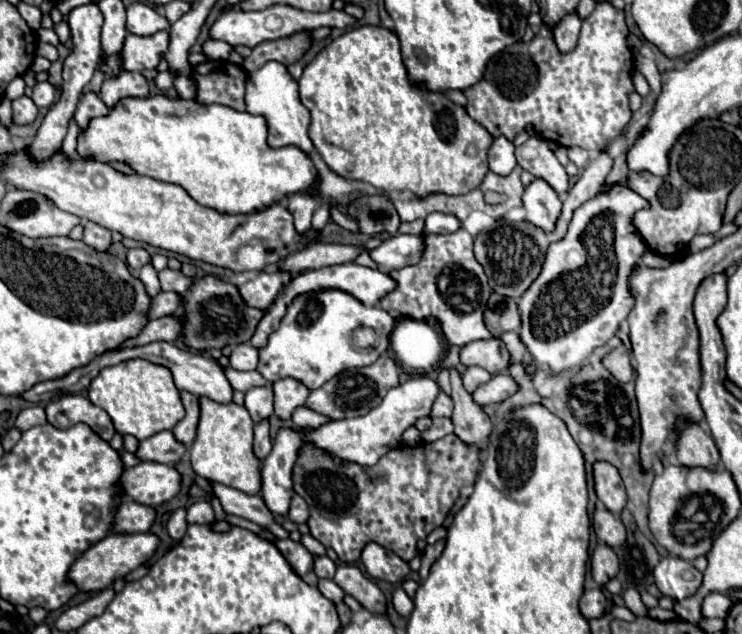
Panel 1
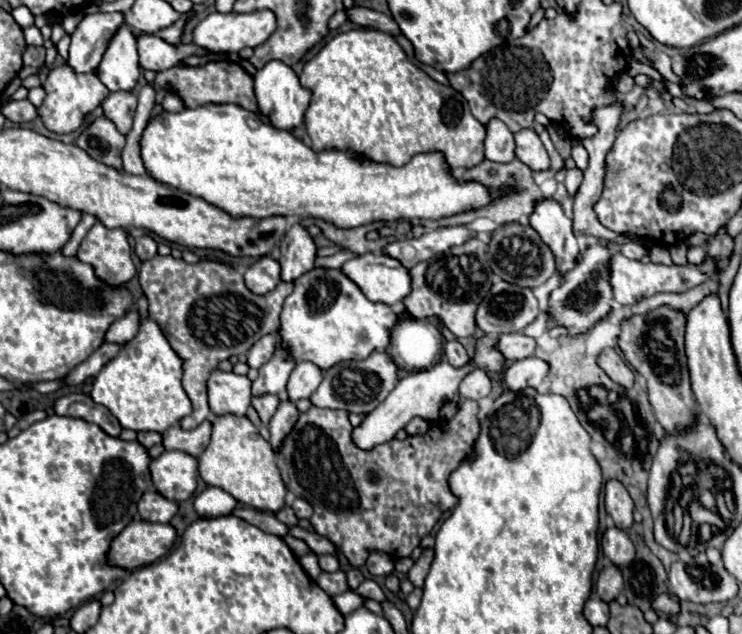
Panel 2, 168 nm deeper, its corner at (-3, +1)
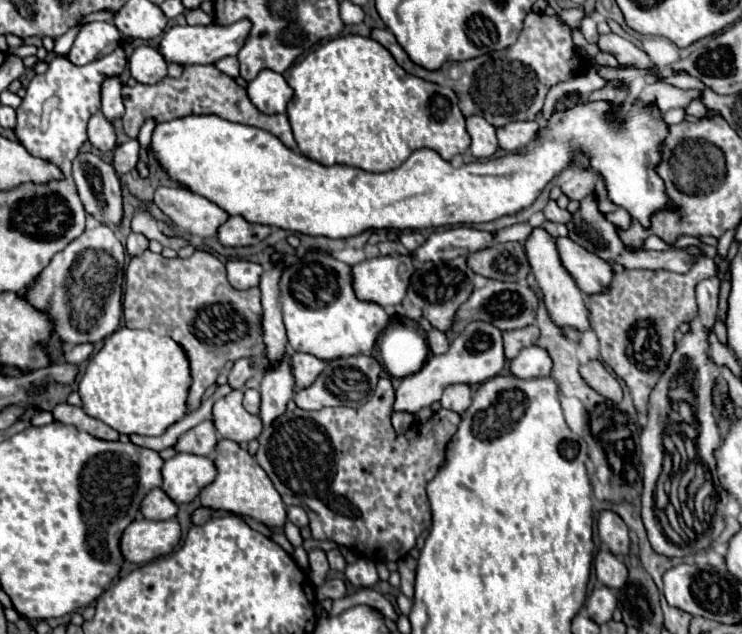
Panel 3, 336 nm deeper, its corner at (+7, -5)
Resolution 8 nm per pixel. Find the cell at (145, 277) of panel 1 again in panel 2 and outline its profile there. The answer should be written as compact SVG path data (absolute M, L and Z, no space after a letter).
M142 295L138 299L138 309L142 315L142 325L138 335L128 341L120 355L104 365L100 375L94 379L92 399L104 405L124 429L132 431L156 431L162 433L168 427L180 423L182 417L192 413L192 403L182 389L182 363L172 351L164 333L156 321L148 321L148 299Z

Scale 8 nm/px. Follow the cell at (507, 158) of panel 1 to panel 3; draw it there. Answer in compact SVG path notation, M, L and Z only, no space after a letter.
M478 115L466 117L466 131L472 137L470 151L476 159L488 159L496 153L498 149L498 139L496 139L496 129Z

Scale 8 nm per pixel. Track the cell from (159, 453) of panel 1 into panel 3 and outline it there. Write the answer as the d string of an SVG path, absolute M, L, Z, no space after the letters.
M208 419L192 427L190 431L186 431L178 439L176 451L194 453L194 455L212 455L216 451L216 445L218 445L218 433L216 433L214 423Z

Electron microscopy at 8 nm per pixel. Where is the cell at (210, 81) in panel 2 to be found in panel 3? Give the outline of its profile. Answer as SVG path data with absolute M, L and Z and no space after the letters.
M188 65L188 67L184 67L182 77L178 77L178 79L164 77L156 85L140 85L140 83L134 85L134 87L122 85L122 99L124 99L124 107L126 107L126 113L122 117L124 133L132 139L138 137L140 127L146 119L154 119L156 125L158 125L162 121L180 119L180 117L186 117L186 115L218 115L226 121L266 129L274 137L278 137L288 149L298 151L296 141L292 137L288 117L284 113L264 115L262 111L258 111L252 105L252 101L248 99L246 89L240 87L232 77L222 73L216 65Z

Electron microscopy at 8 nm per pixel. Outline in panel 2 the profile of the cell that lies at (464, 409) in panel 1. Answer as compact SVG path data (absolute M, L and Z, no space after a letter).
M446 341L444 343L444 359L454 367L464 367L470 361L466 349L458 341Z

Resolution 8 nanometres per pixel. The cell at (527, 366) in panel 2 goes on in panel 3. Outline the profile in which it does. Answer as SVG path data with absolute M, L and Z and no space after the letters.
M530 345L512 361L510 373L516 377L548 377L552 371L552 359L546 349Z

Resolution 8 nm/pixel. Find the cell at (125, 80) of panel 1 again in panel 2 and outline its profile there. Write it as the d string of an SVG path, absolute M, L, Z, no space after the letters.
M114 91L104 99L102 109L104 109L104 115L108 115L108 119L116 123L120 133L126 135L132 129L136 105L138 105L136 91Z

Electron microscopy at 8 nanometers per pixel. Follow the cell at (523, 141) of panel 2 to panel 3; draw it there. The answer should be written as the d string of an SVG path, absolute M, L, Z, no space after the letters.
M510 121L504 127L496 129L498 143L506 151L518 151L522 145L528 145L534 139L534 133L538 131L536 121Z

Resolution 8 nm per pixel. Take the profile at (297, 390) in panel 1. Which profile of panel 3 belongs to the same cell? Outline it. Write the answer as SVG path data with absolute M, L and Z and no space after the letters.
M294 353L292 355L292 367L296 377L296 389L304 389L306 385L312 385L314 379L322 373L328 361L314 357L310 353Z

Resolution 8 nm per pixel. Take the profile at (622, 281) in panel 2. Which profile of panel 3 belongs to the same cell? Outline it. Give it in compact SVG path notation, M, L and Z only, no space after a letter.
M554 237L560 261L564 269L574 277L576 285L584 293L600 293L610 285L612 265L594 257L594 253L586 253L580 245L574 245L568 237Z

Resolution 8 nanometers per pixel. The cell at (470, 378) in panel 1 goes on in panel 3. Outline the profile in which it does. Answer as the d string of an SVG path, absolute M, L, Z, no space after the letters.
M450 385L444 389L440 405L444 409L450 409L450 411L462 415L470 407L470 397L472 397L472 391L468 385Z

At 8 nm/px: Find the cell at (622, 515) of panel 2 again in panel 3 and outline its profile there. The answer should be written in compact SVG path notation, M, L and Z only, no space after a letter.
M602 511L598 519L598 537L614 555L628 555L630 551L630 535L624 521L612 513Z

